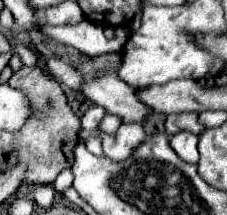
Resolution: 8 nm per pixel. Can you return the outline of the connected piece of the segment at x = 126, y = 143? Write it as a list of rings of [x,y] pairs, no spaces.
[[[123,123],[119,127],[119,131],[117,131],[115,137],[109,137],[109,135],[101,133],[99,129],[97,131],[85,131],[85,129],[81,131],[83,139],[87,139],[89,135],[101,135],[101,139],[103,139],[103,151],[105,151],[105,155],[111,161],[125,161],[147,139],[143,127],[137,125],[137,123],[131,123],[131,125]]]

